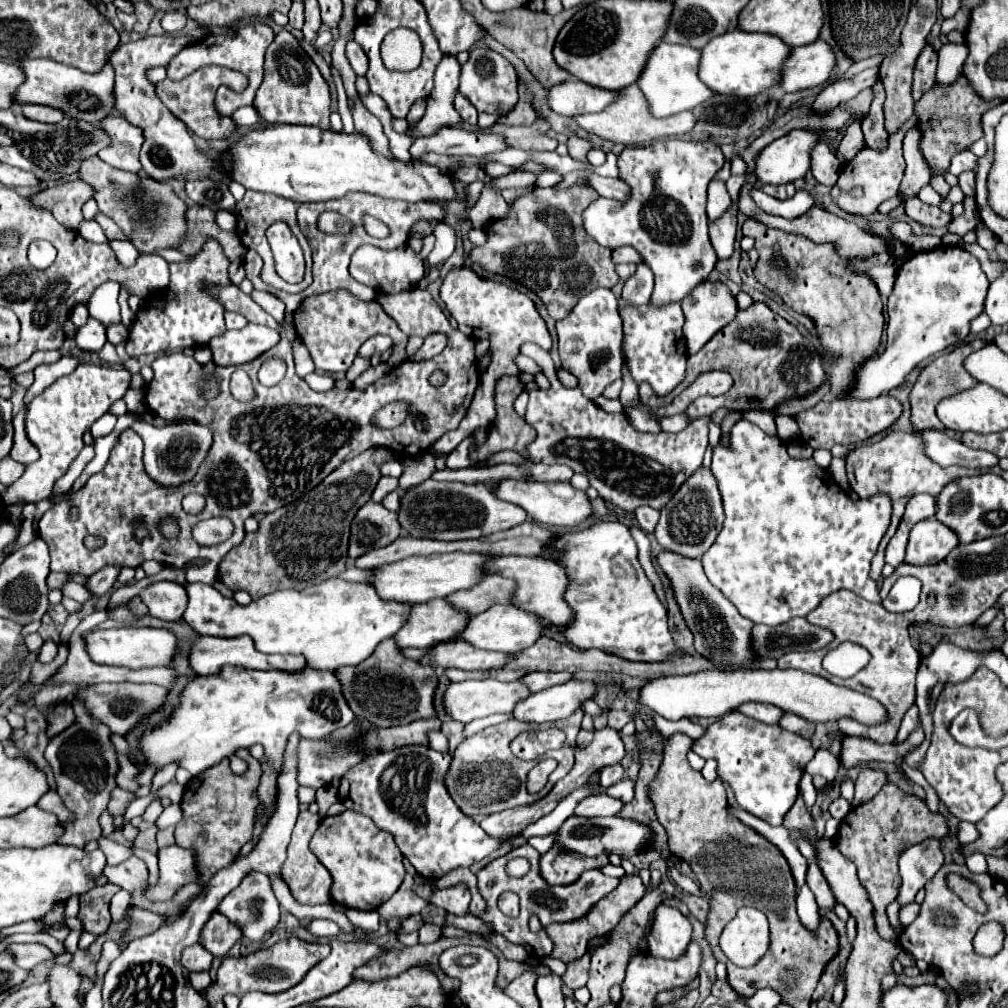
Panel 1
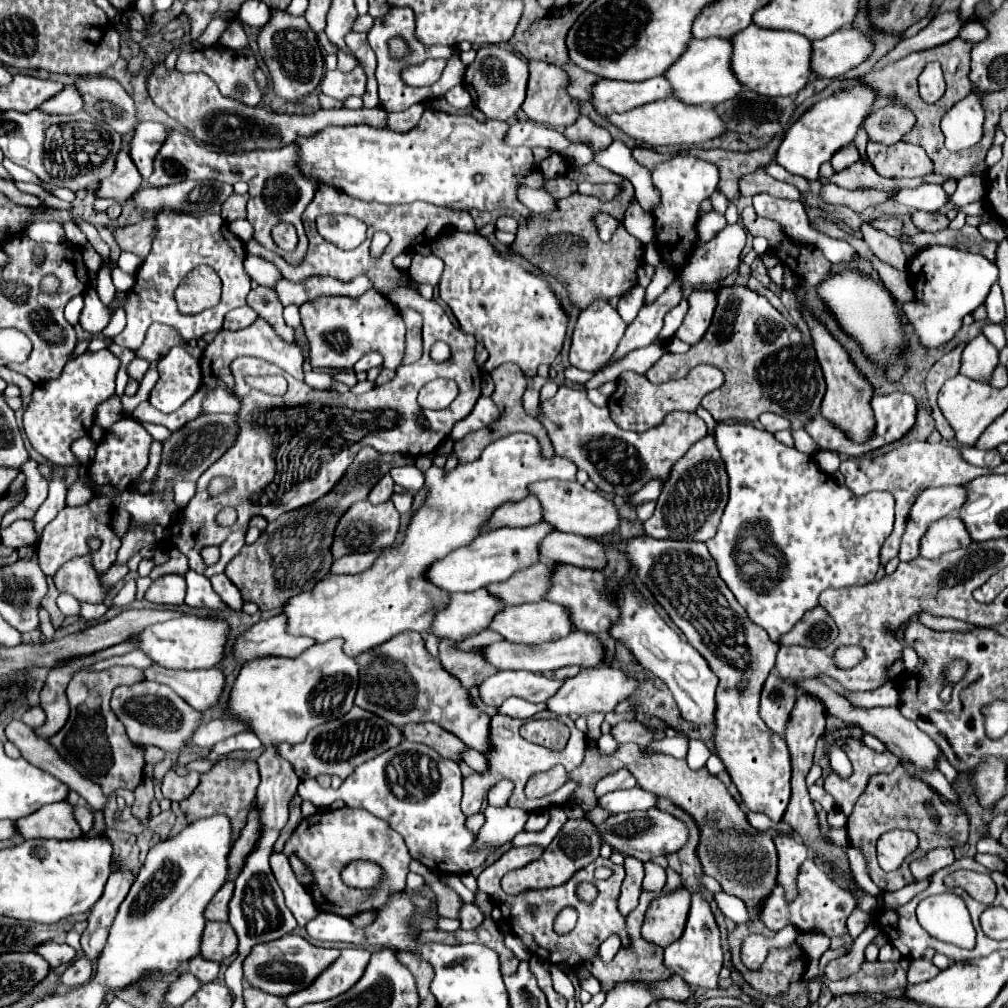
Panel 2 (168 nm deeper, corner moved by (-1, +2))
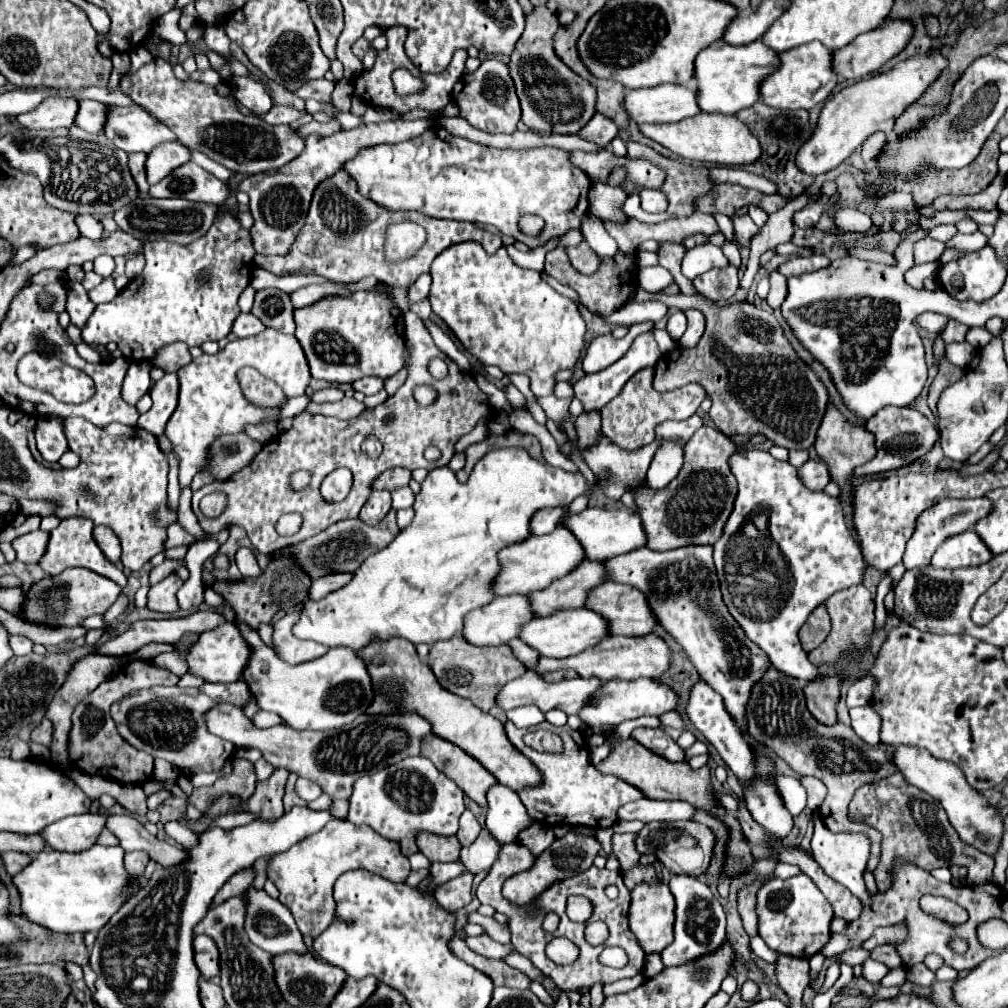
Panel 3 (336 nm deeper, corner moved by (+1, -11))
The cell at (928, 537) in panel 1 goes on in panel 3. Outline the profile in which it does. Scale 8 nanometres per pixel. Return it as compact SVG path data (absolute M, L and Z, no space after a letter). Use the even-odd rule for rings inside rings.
M961 532L959 536L949 536L933 554L933 568L963 568L989 562L993 554L987 550L983 540L973 532Z

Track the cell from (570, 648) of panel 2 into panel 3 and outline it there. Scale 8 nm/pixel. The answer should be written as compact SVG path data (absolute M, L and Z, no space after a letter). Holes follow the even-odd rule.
M647 634L647 636L639 636L639 638L607 636L599 644L595 644L595 648L587 648L579 656L569 656L567 660L539 658L531 670L539 676L545 676L547 672L555 672L555 670L575 670L579 676L595 676L595 678L607 682L613 678L623 678L623 680L635 680L639 676L655 678L661 672L665 672L667 668L669 668L667 644L659 636Z

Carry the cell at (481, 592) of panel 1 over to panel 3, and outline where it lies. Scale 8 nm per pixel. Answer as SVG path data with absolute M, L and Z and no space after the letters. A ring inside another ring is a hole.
M585 560L575 568L575 572L569 572L563 580L555 580L551 588L543 588L539 592L531 592L529 604L531 612L535 616L549 616L551 612L569 610L569 608L581 608L585 604L587 592L603 582L605 568L599 562Z

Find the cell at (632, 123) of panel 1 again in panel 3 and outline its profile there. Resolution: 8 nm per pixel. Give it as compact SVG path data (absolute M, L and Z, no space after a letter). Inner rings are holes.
M701 112L699 116L691 116L687 120L679 120L671 124L643 124L639 126L639 130L643 136L659 142L673 154L693 162L707 162L715 166L743 166L761 156L761 146L757 138L735 116Z

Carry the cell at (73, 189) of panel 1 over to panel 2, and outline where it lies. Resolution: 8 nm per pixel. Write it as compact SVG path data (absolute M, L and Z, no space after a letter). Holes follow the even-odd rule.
M125 141L125 145L121 147L121 151L117 155L117 167L115 167L113 175L109 179L105 179L105 183L101 183L101 187L97 189L99 197L127 199L129 195L133 195L133 191L137 191L141 187L141 173L133 165L127 149L129 149L129 141Z

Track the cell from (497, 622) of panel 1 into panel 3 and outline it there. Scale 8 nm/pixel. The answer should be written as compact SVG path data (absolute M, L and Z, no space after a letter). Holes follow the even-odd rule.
M577 608L571 612L555 612L545 618L533 618L527 624L523 624L519 632L519 638L527 646L537 650L539 656L549 656L549 658L567 658L579 654L585 648L599 644L605 636L607 636L607 622L599 614L587 608Z

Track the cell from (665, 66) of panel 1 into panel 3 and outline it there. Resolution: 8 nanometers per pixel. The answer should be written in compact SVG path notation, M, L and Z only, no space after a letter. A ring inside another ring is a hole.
M761 40L745 46L731 46L719 42L719 46L707 46L695 58L695 92L699 92L699 108L703 112L717 114L737 114L739 110L751 108L759 100L759 84L763 76L771 74L779 66L775 50L767 48Z

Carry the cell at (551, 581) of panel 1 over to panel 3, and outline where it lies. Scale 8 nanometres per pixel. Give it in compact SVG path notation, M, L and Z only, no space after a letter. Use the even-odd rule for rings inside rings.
M603 582L603 584L599 584L599 588L591 588L585 606L593 612L599 612L599 616L607 618L609 636L613 636L613 634L619 634L619 636L645 636L657 624L655 616L651 614L649 606L647 606L647 598L643 596L643 592L639 592L631 586L625 586L625 584Z

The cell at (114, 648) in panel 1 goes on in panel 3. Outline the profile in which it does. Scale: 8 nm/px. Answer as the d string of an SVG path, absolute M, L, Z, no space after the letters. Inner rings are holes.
M223 622L219 628L211 632L203 632L197 642L187 648L187 666L189 672L203 678L205 682L235 682L241 678L241 672L249 660L249 646L239 634L235 624Z

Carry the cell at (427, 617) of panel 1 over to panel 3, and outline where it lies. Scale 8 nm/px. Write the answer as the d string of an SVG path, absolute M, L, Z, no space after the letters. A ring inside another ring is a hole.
M501 596L467 614L467 620L463 620L463 638L473 646L507 644L531 618L527 596Z

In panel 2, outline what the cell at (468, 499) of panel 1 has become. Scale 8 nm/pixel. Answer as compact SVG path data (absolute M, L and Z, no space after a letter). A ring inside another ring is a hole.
M535 495L525 497L521 503L503 503L493 513L493 523L485 527L485 531L491 531L493 527L527 527L543 519L543 509L539 513L539 499Z

